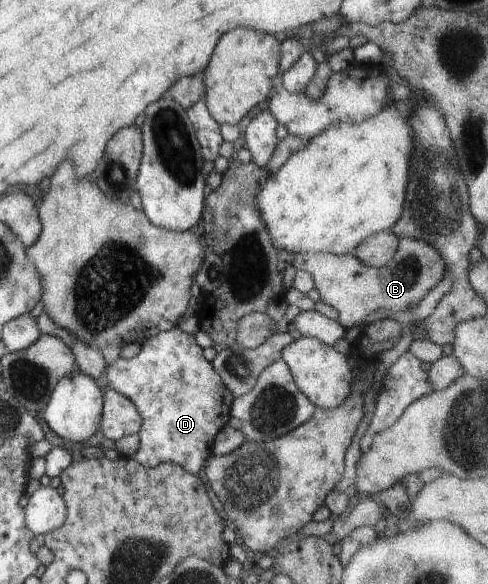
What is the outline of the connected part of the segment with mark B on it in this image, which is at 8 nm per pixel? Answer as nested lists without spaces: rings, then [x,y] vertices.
[[[411,236],[399,238],[399,245],[391,262],[381,268],[363,264],[354,253],[339,256],[331,253],[295,252],[291,255],[291,262],[297,270],[305,270],[313,276],[320,300],[337,308],[338,322],[346,330],[359,325],[363,318],[377,308],[389,310],[393,316],[396,312],[411,310],[443,280],[446,273],[439,252],[429,243]]]

